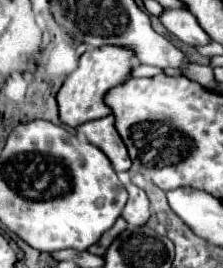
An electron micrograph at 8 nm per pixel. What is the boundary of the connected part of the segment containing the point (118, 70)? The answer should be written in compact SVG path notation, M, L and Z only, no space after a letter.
M101 46L101 48L93 48L93 50L87 50L81 54L79 58L79 66L77 70L73 70L59 94L57 94L57 102L59 102L59 116L61 120L71 126L71 128L77 128L79 124L87 122L87 120L95 120L95 118L103 118L109 114L109 108L103 100L103 96L107 94L107 90L123 84L131 70L133 70L133 50L131 48L125 48L125 46Z

